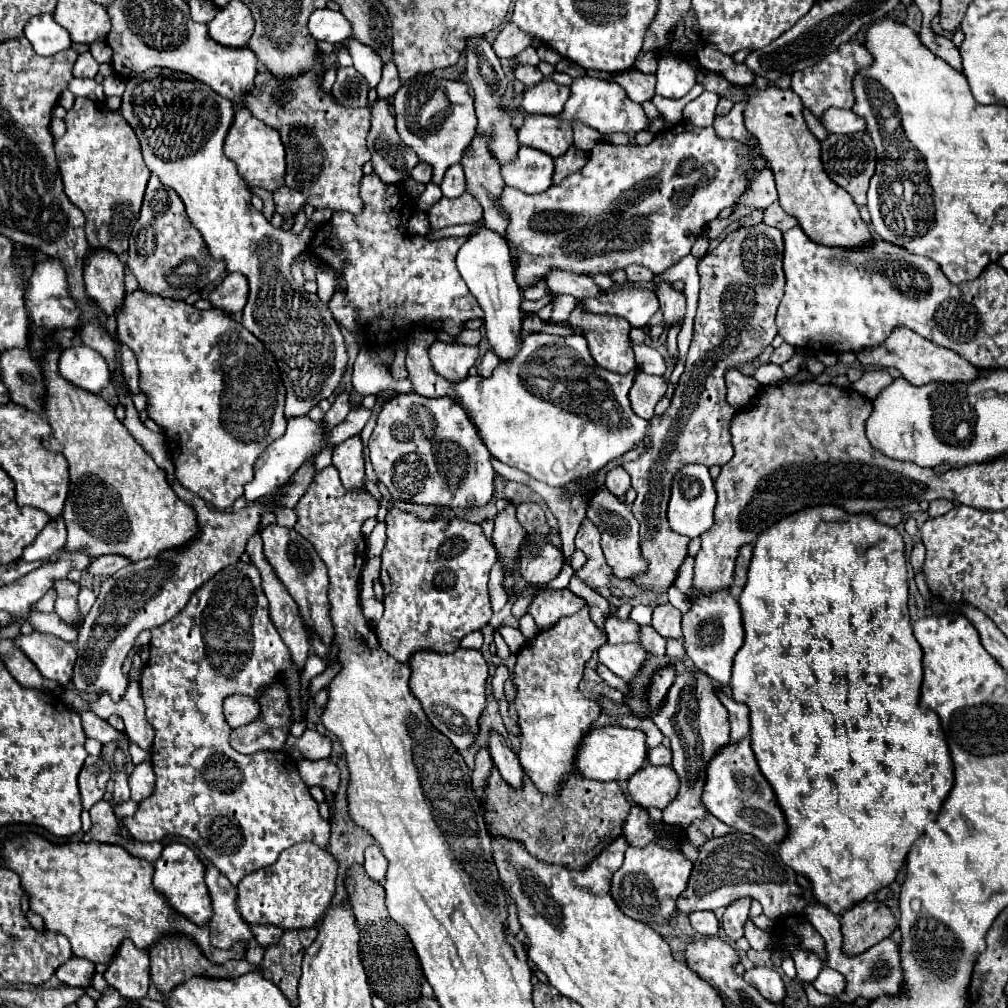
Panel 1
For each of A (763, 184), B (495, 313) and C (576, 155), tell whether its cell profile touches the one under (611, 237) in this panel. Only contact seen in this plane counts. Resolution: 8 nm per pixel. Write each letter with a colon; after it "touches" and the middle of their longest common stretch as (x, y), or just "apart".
A: touches (743, 191)
B: touches (514, 274)
C: touches (574, 172)

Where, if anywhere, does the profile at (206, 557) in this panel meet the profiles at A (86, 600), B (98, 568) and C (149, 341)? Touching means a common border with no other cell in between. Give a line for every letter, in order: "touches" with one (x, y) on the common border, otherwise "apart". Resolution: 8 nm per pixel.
A: touches (90, 608)
B: touches (118, 570)
C: touches (175, 475)

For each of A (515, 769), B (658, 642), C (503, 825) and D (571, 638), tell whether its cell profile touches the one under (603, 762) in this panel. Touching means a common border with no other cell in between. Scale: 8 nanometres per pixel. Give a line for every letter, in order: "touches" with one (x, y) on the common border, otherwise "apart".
A: apart
B: apart
C: touches (597, 779)
D: touches (579, 750)

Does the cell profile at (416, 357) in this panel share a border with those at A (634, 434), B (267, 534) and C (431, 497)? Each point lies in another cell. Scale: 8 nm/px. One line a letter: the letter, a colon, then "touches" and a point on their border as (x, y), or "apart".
A: touches (453, 391)
B: apart
C: touches (433, 396)

